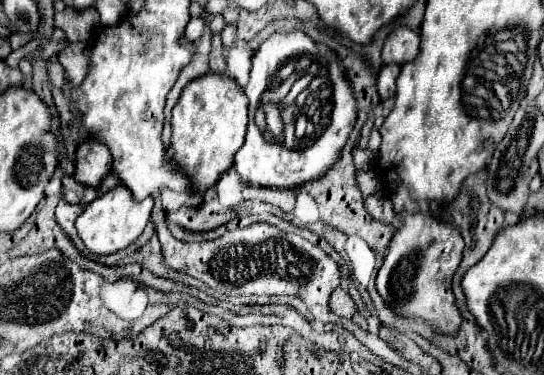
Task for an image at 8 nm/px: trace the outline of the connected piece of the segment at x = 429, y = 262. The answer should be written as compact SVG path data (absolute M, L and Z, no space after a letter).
M425 212L405 214L377 274L377 290L381 298L397 316L421 318L441 334L457 334L461 314L451 292L451 278L461 264L463 248L465 242L461 232L453 224L439 222Z

